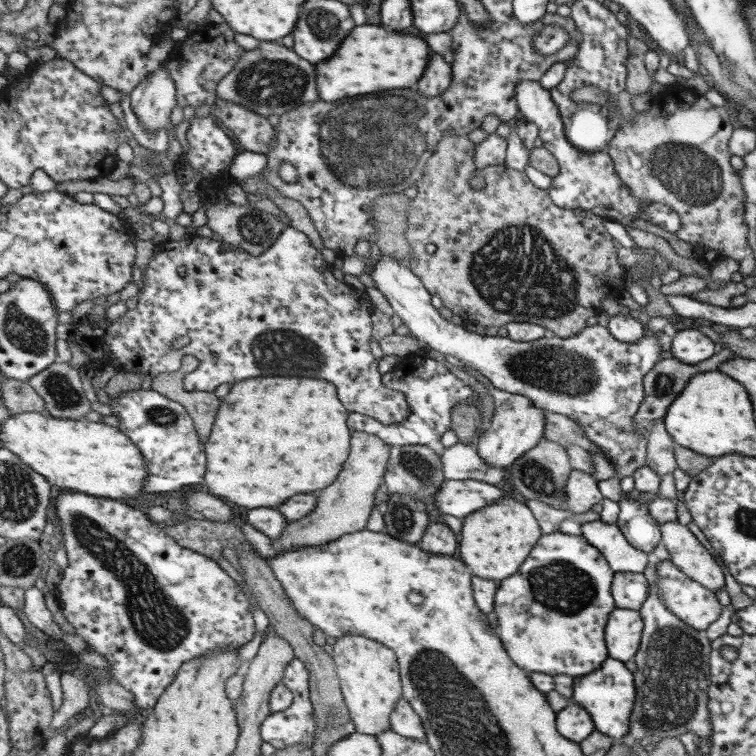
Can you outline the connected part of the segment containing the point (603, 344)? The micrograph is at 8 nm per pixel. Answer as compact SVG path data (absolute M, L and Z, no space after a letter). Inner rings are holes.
M381 252L380 259L370 264L369 274L394 309L395 317L409 327L420 343L454 356L488 378L498 389L529 396L539 408L576 420L615 466L617 476L599 482L599 486L606 498L620 502L624 492L619 480L633 477L634 472L647 465L649 434L638 433L635 417L646 399L643 380L661 360L661 344L655 335L629 344L617 340L608 327L598 324L588 326L571 338L550 334L531 342L476 334L439 314L431 304L432 294L422 277L409 264Z

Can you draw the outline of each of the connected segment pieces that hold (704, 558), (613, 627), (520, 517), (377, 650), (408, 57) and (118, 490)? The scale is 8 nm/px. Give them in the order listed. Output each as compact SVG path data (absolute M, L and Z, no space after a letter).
M669 521L663 523L661 528L662 543L681 571L686 573L690 580L697 581L711 592L722 591L721 568L685 525L681 526L679 521Z
M616 608L606 627L606 641L610 658L629 662L642 647L644 621L640 611Z
M517 495L502 498L492 505L473 512L465 518L461 532L461 558L475 572L475 576L503 582L519 572L521 564L529 558L531 550L544 535L538 517L533 516L529 505Z
M347 635L336 639L334 660L357 732L377 736L391 731L391 716L398 700L403 698L401 666L395 652L367 636Z
M365 24L365 26L357 26L341 44L341 48L335 52L333 58L329 58L327 62L321 62L317 64L319 68L319 86L318 91L321 93L321 101L337 102L341 98L347 98L347 96L359 96L359 94L369 94L369 92L379 92L379 90L393 90L393 88L409 88L413 84L417 84L431 60L431 48L429 44L415 36L415 30L413 36L409 34L397 34L397 32L387 32L385 28L381 26L371 26L371 24Z
M47 412L11 414L2 428L1 439L21 460L47 477L52 485L115 500L139 496L150 476L146 457L138 445L118 427L102 421L57 418Z

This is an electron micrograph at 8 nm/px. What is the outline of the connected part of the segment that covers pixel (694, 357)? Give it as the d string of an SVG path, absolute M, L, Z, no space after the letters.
M694 327L679 329L671 346L672 356L688 365L701 363L715 351L713 341Z

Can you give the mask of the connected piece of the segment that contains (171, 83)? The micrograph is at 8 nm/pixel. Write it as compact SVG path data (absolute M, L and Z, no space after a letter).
M159 66L132 92L132 110L149 134L169 127L171 112L178 106L176 84L167 67Z

